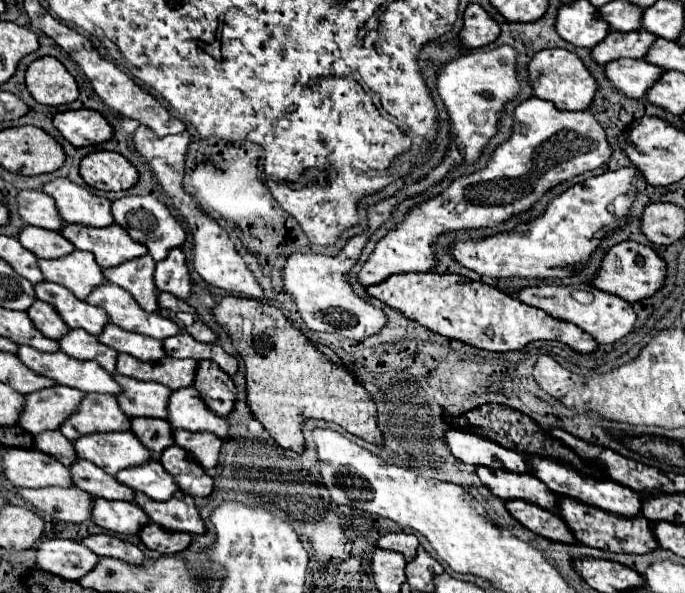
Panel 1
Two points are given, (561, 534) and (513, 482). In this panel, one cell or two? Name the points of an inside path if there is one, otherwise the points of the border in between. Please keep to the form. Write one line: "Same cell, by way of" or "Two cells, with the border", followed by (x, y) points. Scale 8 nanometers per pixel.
Two cells, with the border (505, 501), (515, 499), (526, 500), (526, 502), (532, 502), (532, 504), (541, 506), (544, 510), (555, 511)

